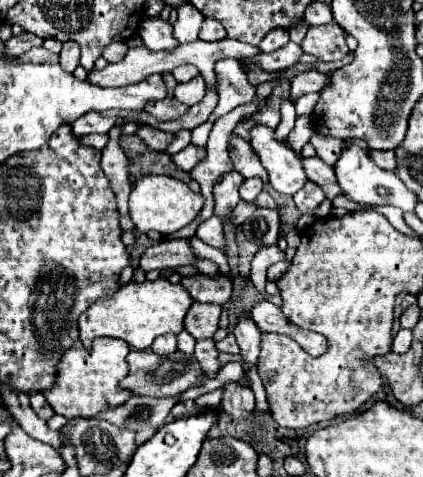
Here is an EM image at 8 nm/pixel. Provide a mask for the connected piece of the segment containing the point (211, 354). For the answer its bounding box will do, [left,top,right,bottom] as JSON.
[194,339,222,379]

